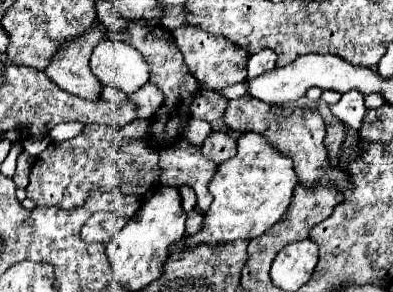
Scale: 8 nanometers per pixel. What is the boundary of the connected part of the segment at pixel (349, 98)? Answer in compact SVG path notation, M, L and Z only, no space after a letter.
M351 89L341 97L339 103L331 105L329 109L339 121L357 129L357 125L361 123L361 115L365 115L365 95L357 89Z

